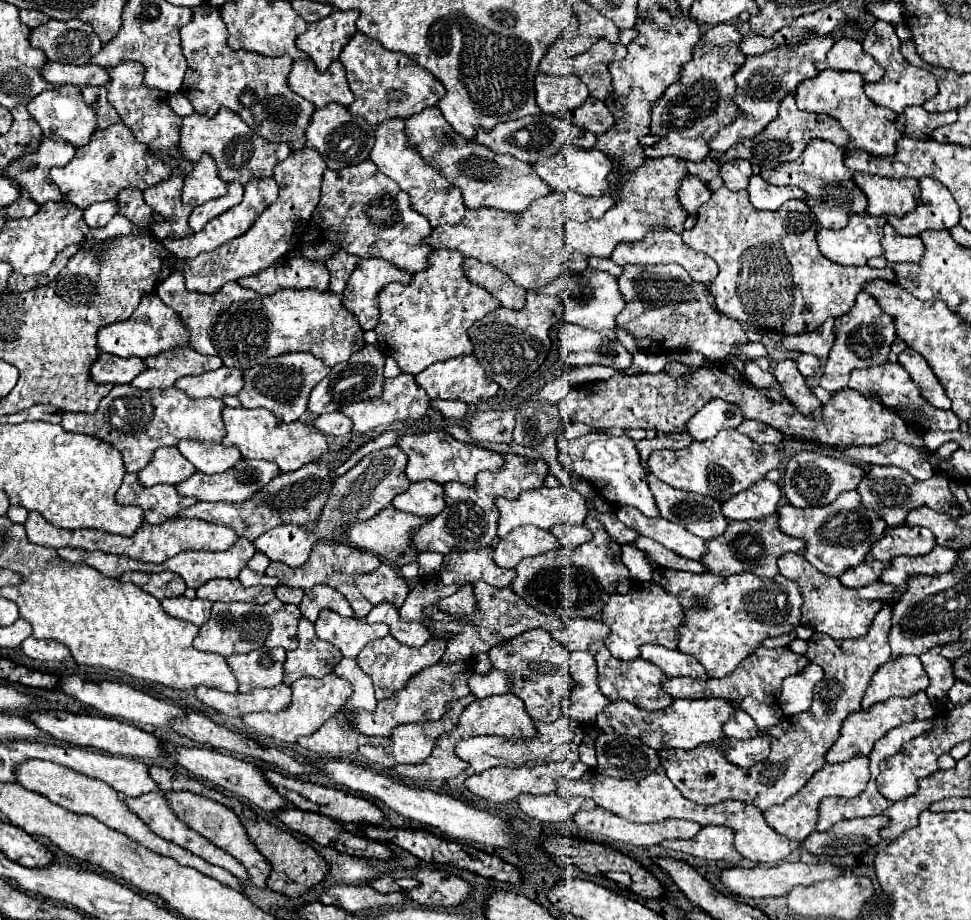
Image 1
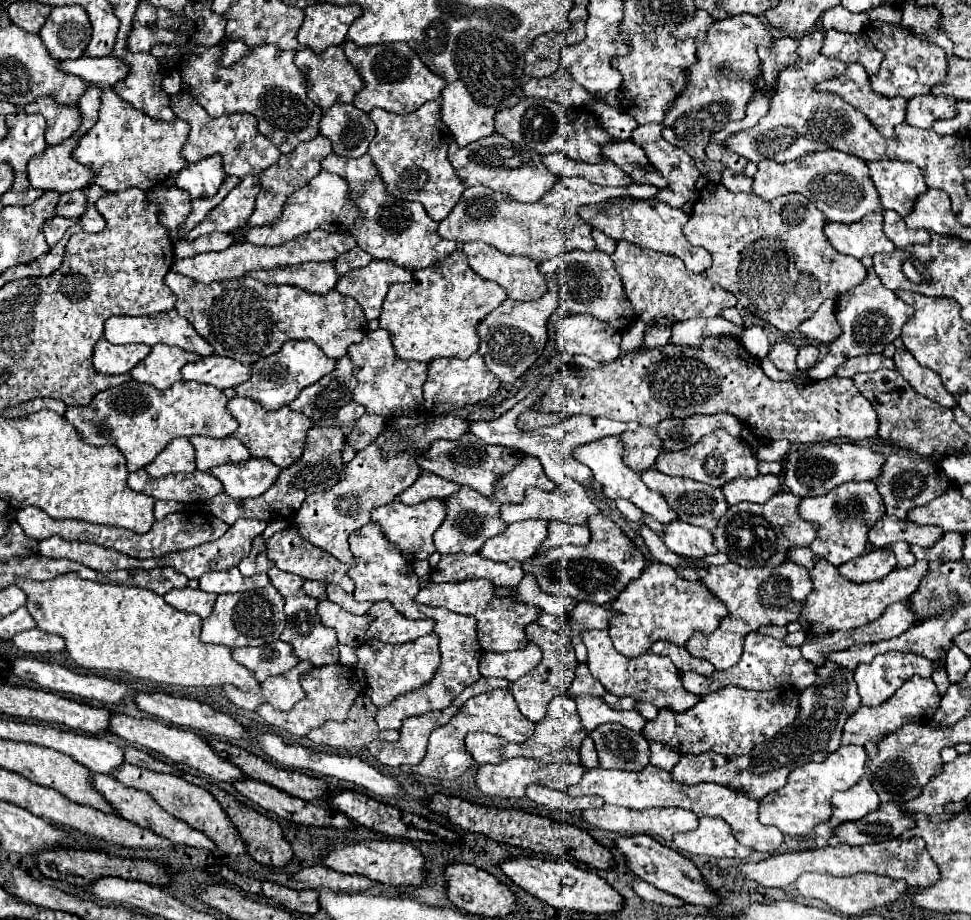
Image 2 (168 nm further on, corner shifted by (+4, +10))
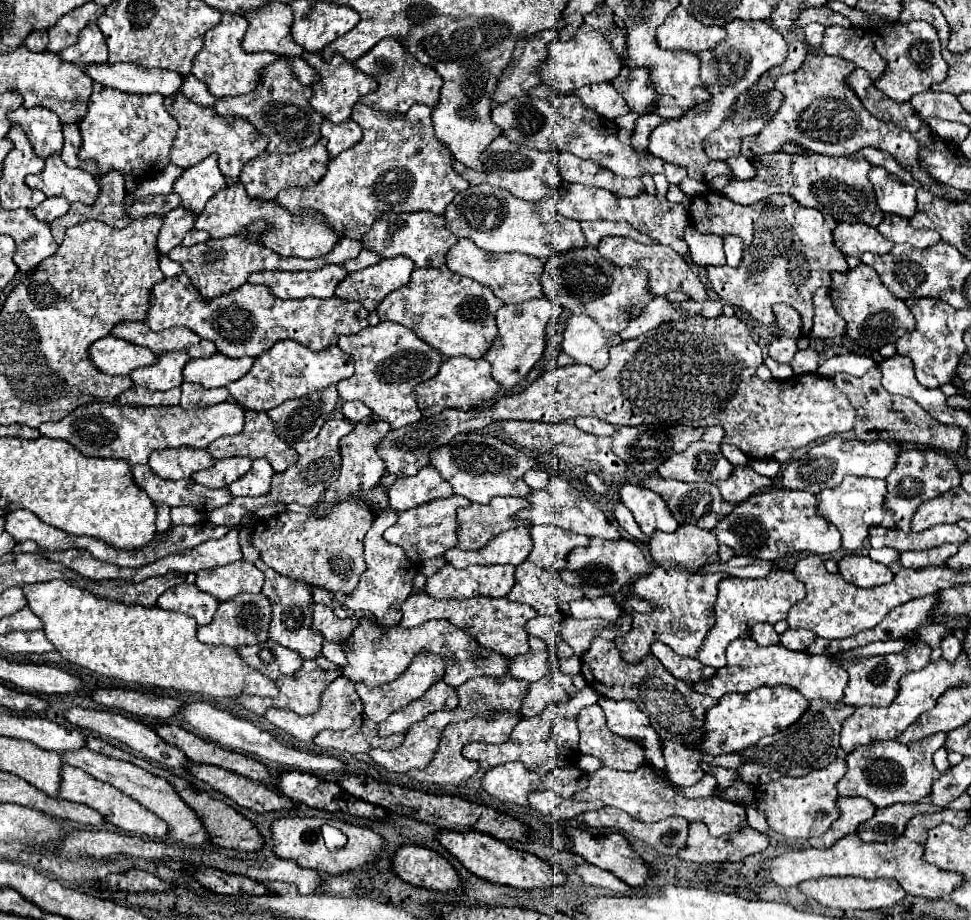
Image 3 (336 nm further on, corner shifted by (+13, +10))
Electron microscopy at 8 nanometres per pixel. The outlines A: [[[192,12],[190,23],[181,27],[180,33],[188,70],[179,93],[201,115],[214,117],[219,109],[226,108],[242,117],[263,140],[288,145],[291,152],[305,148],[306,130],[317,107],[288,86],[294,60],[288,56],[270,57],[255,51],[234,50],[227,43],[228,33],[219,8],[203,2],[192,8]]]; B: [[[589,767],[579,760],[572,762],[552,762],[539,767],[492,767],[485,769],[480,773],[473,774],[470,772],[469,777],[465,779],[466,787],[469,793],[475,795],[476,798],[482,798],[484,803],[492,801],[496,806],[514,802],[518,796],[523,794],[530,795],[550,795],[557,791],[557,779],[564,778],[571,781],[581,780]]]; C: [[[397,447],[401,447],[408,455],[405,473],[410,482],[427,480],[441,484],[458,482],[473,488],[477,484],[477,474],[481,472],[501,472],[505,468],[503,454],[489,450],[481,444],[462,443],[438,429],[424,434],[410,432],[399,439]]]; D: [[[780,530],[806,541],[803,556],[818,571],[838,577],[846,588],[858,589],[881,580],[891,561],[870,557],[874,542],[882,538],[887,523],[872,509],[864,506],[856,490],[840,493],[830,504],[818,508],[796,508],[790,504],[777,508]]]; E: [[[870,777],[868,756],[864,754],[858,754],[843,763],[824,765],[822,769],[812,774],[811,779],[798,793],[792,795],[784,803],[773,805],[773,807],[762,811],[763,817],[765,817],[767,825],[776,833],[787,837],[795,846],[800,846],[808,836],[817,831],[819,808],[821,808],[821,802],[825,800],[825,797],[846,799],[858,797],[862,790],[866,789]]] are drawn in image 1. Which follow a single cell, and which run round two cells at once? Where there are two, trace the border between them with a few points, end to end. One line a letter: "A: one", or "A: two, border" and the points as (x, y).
A: one
B: one
C: one
D: two, border (869, 557), (859, 564), (848, 568), (838, 577)
E: one

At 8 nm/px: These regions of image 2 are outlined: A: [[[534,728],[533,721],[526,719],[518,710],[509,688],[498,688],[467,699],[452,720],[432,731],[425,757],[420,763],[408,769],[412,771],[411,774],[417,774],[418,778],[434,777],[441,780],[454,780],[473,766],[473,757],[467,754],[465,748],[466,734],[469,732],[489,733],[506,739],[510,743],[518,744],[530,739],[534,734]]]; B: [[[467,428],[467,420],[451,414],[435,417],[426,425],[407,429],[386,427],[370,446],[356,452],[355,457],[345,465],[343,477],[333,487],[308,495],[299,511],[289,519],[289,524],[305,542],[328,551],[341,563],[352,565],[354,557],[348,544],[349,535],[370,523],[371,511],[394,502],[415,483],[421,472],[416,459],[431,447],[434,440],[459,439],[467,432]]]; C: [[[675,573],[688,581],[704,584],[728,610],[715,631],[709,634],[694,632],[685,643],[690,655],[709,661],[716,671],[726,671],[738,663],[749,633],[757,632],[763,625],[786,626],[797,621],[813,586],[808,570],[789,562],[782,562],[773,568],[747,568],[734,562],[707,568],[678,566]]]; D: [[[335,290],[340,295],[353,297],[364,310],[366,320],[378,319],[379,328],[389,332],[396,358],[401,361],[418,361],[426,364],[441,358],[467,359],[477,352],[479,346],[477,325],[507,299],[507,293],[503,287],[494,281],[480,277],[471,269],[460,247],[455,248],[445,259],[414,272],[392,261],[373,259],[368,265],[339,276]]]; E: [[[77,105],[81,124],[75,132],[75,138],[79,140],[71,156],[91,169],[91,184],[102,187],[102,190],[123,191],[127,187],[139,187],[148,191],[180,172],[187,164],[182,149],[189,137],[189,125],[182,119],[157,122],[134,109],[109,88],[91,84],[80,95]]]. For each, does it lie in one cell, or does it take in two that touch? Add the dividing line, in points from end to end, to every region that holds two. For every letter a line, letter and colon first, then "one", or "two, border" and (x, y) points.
A: one
B: one
C: one
D: two, border (413, 272), (411, 278), (406, 282), (396, 281), (387, 288), (378, 318)
E: two, border (103, 88), (96, 121), (80, 138)

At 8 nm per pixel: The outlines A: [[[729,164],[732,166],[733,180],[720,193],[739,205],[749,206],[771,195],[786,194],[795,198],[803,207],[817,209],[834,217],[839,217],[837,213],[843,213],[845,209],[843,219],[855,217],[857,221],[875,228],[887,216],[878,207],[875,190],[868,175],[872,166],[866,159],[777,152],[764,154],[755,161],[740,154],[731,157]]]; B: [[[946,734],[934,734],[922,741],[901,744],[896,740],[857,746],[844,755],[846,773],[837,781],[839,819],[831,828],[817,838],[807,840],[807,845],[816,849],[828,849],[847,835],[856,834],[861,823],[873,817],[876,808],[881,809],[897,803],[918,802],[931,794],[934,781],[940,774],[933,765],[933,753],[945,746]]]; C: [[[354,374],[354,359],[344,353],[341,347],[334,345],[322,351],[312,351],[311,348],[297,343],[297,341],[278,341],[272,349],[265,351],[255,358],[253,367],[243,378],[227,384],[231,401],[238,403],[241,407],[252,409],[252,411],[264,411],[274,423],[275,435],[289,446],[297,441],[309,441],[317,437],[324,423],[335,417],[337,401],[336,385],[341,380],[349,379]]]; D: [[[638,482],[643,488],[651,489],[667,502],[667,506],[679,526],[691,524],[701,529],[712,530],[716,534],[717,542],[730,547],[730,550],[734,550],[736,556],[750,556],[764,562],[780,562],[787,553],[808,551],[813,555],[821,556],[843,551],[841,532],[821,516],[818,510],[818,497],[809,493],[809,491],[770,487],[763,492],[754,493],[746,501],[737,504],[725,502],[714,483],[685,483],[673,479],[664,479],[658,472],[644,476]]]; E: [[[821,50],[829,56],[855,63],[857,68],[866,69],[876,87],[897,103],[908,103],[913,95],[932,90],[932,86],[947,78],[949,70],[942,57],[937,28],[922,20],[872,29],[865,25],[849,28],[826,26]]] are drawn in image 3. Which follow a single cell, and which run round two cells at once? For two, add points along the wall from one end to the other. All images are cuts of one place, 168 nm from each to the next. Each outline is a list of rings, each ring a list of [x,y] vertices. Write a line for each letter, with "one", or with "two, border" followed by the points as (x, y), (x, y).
A: two, border (755, 161), (755, 175), (752, 178), (746, 180), (733, 179)
B: two, border (840, 797), (851, 795), (864, 796), (876, 807)
C: two, border (335, 386), (329, 385), (322, 390), (310, 392), (302, 397), (289, 398), (266, 412)
D: two, border (737, 504), (725, 516), (713, 530)
E: two, border (870, 29), (869, 32), (874, 48), (887, 63), (887, 68), (883, 74), (874, 80)

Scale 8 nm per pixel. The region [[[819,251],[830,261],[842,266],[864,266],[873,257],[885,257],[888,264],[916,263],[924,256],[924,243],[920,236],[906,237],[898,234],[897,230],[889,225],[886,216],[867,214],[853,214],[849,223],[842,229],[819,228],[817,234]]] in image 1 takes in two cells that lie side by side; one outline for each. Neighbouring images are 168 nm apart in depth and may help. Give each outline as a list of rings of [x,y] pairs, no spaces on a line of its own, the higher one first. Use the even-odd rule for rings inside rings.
[[[853,214],[845,228],[835,230],[820,227],[817,234],[819,251],[830,261],[842,266],[864,266],[873,257],[884,257],[881,240],[886,222],[886,216]]]
[[[886,222],[883,229],[881,245],[888,264],[916,263],[924,256],[924,243],[920,236],[906,237],[898,234],[897,230]]]

